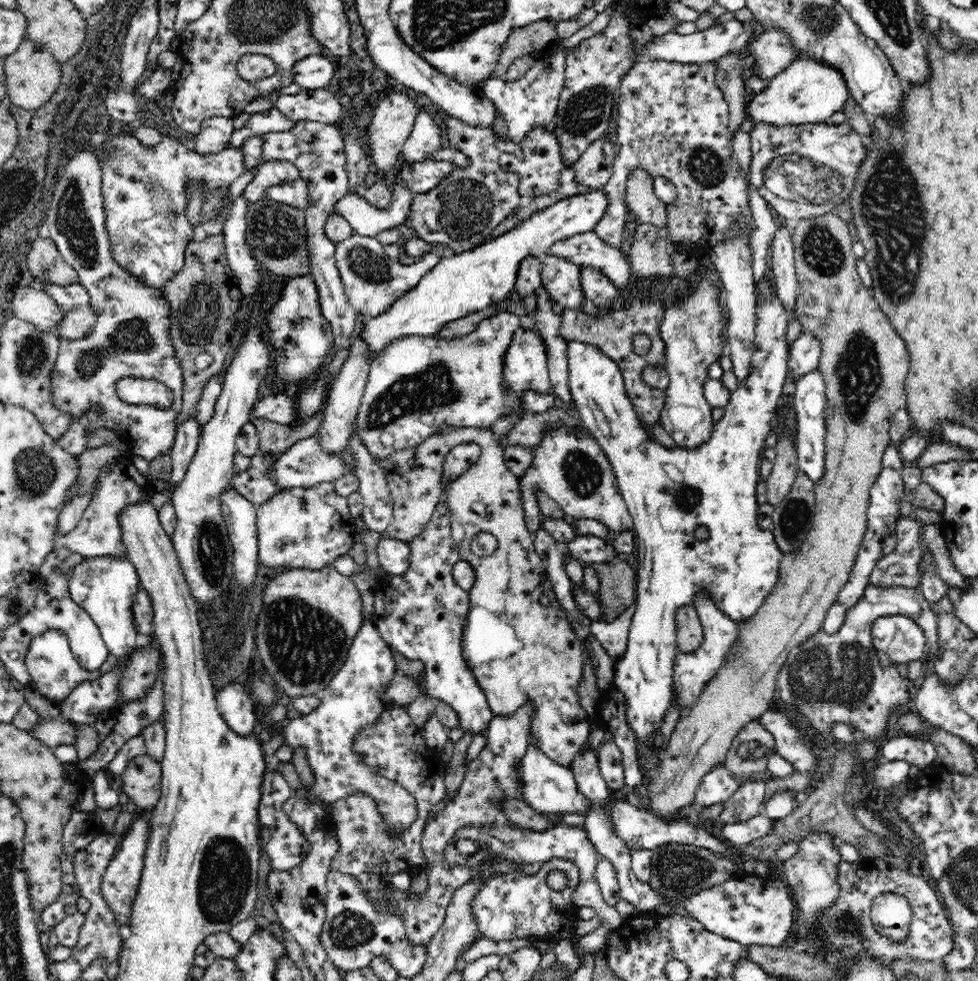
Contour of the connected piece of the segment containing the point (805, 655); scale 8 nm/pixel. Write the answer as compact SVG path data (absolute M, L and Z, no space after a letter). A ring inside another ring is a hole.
M870 582L860 600L848 609L844 625L838 632L828 634L824 629L818 629L802 644L791 649L776 676L773 706L782 707L791 717L800 714L800 718L808 722L808 730L812 730L812 738L816 739L822 750L828 746L828 742L834 742L836 749L844 746L845 743L836 740L831 733L839 722L852 730L862 730L868 736L867 740L877 739L888 726L888 716L910 702L908 680L896 672L896 666L880 666L872 642L871 628L874 622L892 615L915 621L925 633L926 650L932 650L940 656L937 616L922 592L902 586L882 588Z

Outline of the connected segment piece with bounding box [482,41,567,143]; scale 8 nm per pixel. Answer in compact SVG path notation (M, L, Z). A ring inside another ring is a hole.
M555 41L551 48L543 48L537 54L535 63L520 79L510 82L504 78L490 77L483 84L482 91L507 122L508 140L515 143L522 142L524 137L536 127L544 127L553 133L556 108L565 82L566 53L567 49Z

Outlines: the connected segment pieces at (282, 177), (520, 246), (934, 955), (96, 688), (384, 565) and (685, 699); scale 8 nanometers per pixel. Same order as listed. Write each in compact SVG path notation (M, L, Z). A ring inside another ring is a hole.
M268 160L260 163L256 174L245 186L242 197L249 203L258 202L266 197L270 186L278 186L280 182L294 182L300 179L300 171L291 162L284 160Z
M590 189L587 193L561 199L551 206L532 213L513 229L460 254L448 253L440 262L420 278L420 282L396 299L376 318L364 323L361 338L369 346L369 358L374 360L386 346L404 337L427 337L446 323L490 307L510 296L515 286L520 263L526 256L539 258L549 254L548 248L575 234L594 231L607 209L607 196L603 189Z
M880 857L855 862L842 861L838 865L840 896L827 912L819 918L819 930L831 950L840 950L844 955L874 957L880 961L921 959L939 962L952 952L953 928L947 910L938 900L938 892L921 877L919 872L898 870ZM899 892L910 903L914 911L909 933L903 941L890 941L876 931L871 921L871 905L882 894Z
M114 665L100 678L79 684L66 700L60 702L61 719L82 724L94 724L96 715L116 707L116 684L120 668Z
M382 534L376 544L376 554L381 568L390 574L404 574L408 570L410 549L408 543Z
M700 593L692 605L699 614L699 620L704 630L704 642L700 648L690 653L678 652L674 660L673 692L677 696L678 706L681 709L692 703L696 696L704 690L704 684L716 674L716 670L724 662L724 656L728 654L728 650L732 650L732 642L736 642L739 626L739 622L727 618L716 605L712 604L712 597L708 597L708 593Z

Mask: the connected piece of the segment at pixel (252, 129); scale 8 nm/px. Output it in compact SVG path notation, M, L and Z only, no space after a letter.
M276 106L267 111L253 113L242 128L232 133L228 147L240 147L250 136L289 131L295 124L296 122L283 116Z

